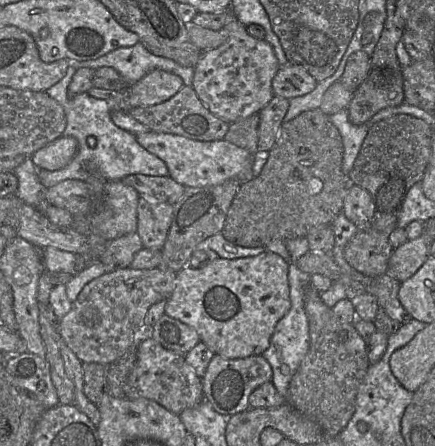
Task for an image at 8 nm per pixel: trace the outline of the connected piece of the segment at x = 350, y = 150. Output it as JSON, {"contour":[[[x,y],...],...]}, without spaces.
{"contour":[[[347,109],[330,115],[329,118],[340,133],[343,143],[342,169],[346,175],[349,175],[369,130],[369,123],[352,124]]]}

